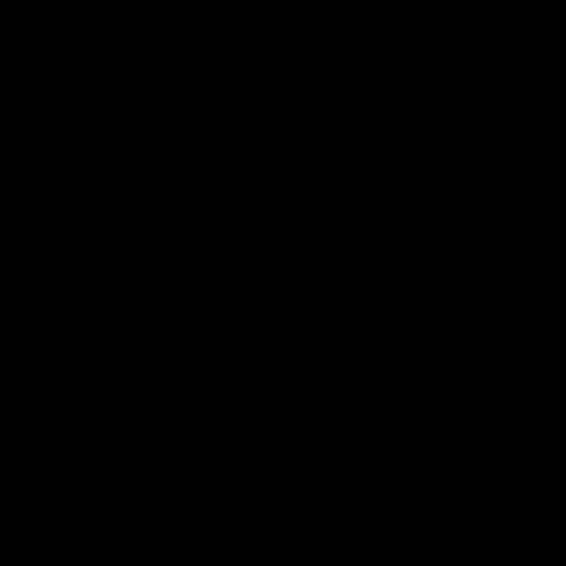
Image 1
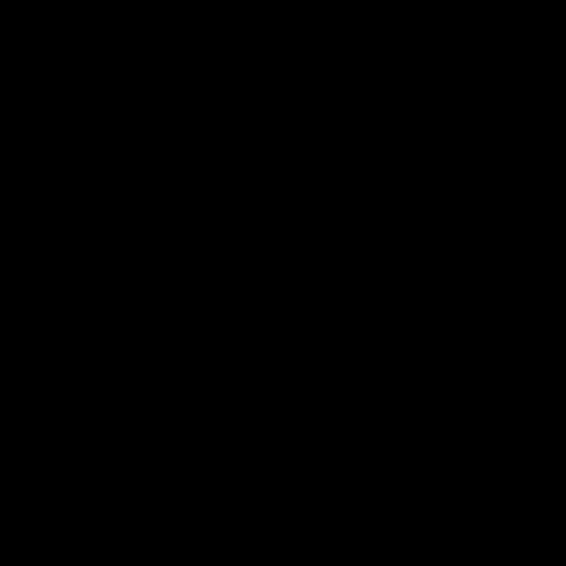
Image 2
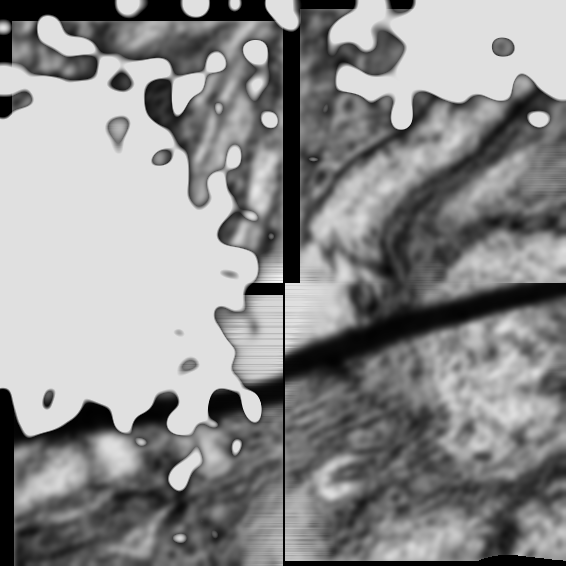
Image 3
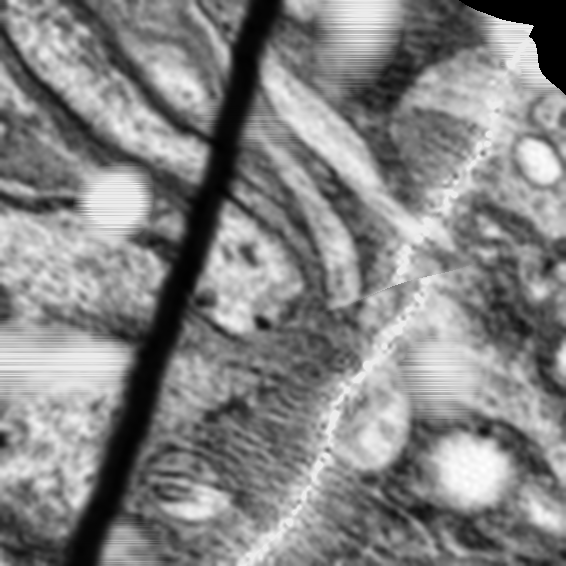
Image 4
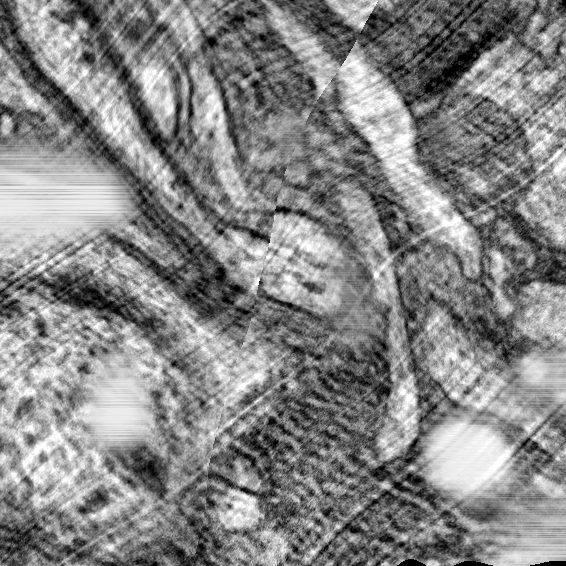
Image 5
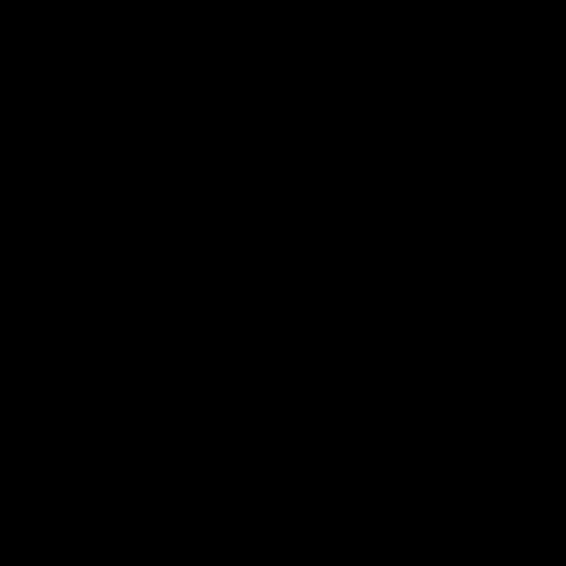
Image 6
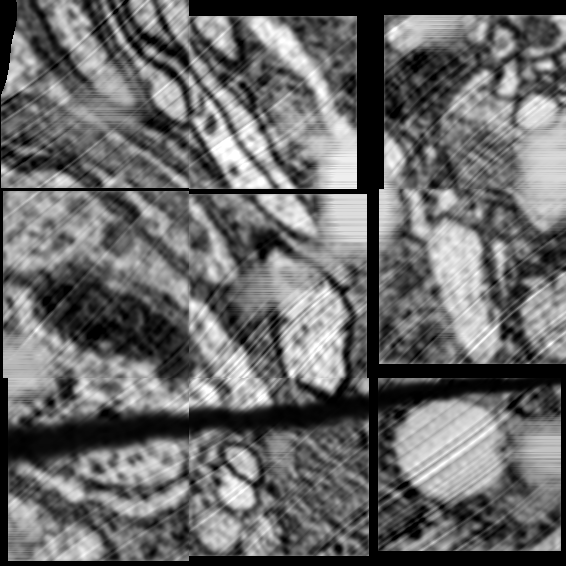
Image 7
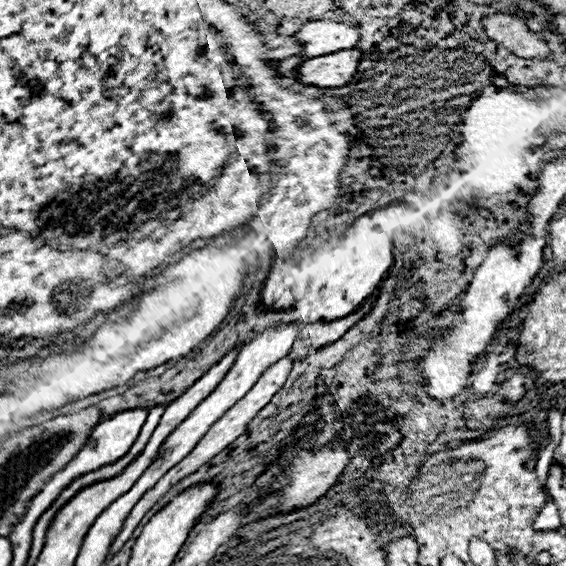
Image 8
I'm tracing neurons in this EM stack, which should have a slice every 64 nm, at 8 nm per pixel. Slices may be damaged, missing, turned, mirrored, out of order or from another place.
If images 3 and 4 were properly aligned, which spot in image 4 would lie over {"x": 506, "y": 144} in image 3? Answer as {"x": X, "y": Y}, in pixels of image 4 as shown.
{"x": 61, "y": 130}

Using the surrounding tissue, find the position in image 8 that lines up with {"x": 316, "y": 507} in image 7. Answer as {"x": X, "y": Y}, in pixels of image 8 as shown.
{"x": 409, "y": 55}

